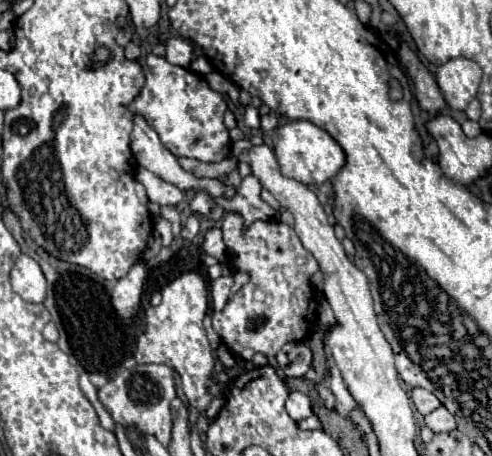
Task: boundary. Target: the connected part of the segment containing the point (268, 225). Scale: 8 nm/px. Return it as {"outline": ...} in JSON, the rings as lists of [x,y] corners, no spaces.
{"outline":[[[226,213],[222,231],[234,269],[246,271],[250,281],[234,301],[228,301],[222,311],[212,315],[212,327],[242,359],[252,359],[254,353],[274,357],[284,343],[304,339],[316,321],[318,305],[310,277],[318,271],[318,263],[302,247],[296,231],[282,221],[254,221],[244,225],[240,213]]]}

